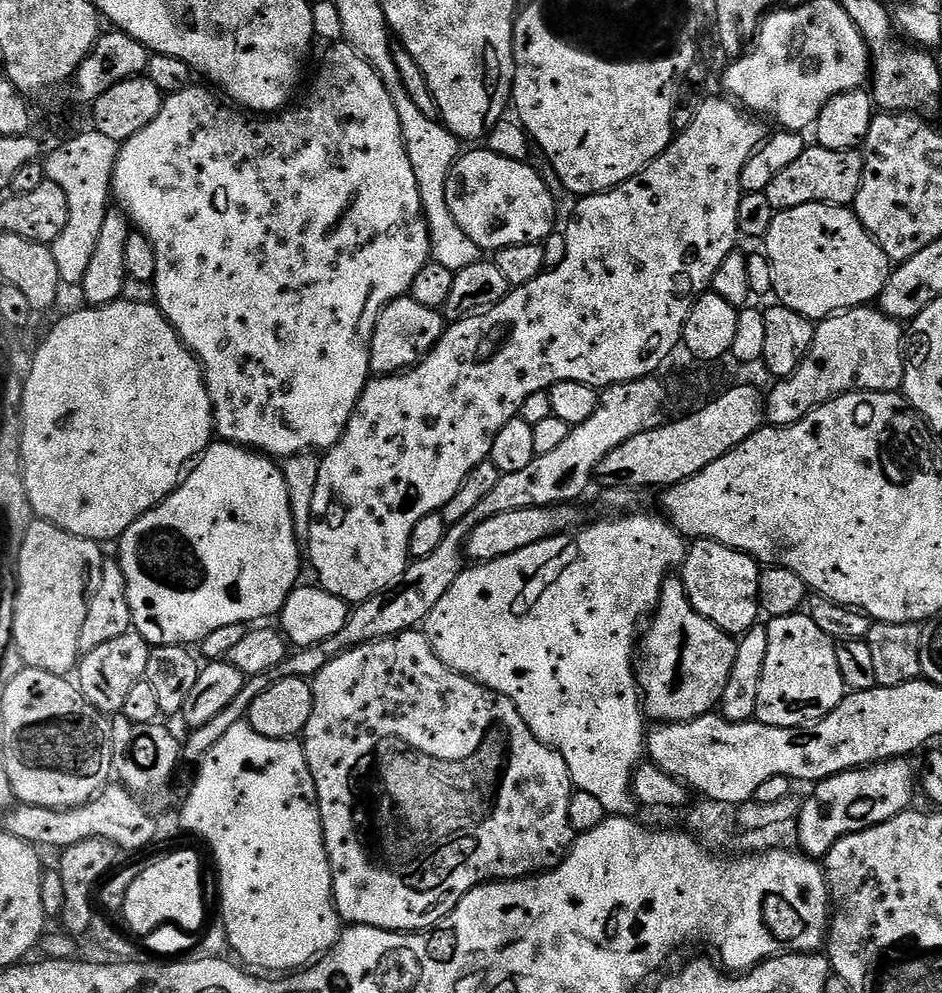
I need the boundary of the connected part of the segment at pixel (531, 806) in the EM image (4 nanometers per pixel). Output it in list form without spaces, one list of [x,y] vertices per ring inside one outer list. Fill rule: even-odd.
[[[423,631],[403,632],[385,640],[359,644],[326,662],[326,666],[322,666],[322,670],[311,677],[310,683],[314,694],[314,714],[310,714],[310,722],[306,722],[302,743],[310,774],[314,778],[324,845],[332,867],[332,897],[336,912],[345,925],[361,924],[405,934],[431,930],[438,921],[453,912],[466,893],[478,885],[501,880],[523,880],[526,876],[537,875],[538,868],[524,864],[524,860],[532,856],[528,848],[556,848],[552,852],[553,861],[564,859],[574,839],[568,817],[574,789],[566,762],[562,762],[553,748],[534,738],[530,726],[522,722],[522,714],[518,714],[510,698],[447,668],[434,654]]]

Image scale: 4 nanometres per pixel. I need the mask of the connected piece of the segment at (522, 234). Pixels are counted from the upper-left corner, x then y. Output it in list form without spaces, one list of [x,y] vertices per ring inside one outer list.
[[[480,146],[477,152],[465,151],[454,162],[450,178],[446,178],[446,202],[450,205],[450,214],[462,226],[462,231],[469,236],[481,250],[496,253],[499,248],[518,246],[519,244],[538,244],[557,231],[556,208],[558,201],[551,196],[545,183],[522,160],[502,158],[502,154],[489,152],[487,147]]]

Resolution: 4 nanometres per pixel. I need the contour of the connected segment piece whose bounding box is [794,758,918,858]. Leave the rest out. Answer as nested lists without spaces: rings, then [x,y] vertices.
[[[904,758],[885,760],[871,766],[854,768],[851,772],[840,772],[837,776],[819,781],[813,787],[816,789],[809,794],[808,801],[805,799],[801,803],[800,814],[794,821],[796,840],[800,843],[797,844],[799,851],[806,856],[823,858],[842,838],[866,830],[870,826],[878,826],[898,814],[909,811],[913,807],[912,795],[918,792],[918,772],[915,772],[908,763],[909,761]]]

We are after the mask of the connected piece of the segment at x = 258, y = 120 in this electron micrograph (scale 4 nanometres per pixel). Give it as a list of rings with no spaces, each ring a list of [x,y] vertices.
[[[336,42],[325,48],[328,49],[325,50],[324,57],[320,60],[320,69],[317,70],[316,77],[312,80],[312,89],[309,90],[308,97],[301,104],[293,103],[275,114],[249,114],[247,111],[233,106],[227,99],[221,98],[208,86],[203,86],[204,88],[193,86],[165,95],[162,110],[158,110],[158,118],[154,118],[154,122],[150,122],[150,126],[146,126],[146,130],[138,130],[138,134],[134,134],[134,138],[120,144],[120,153],[112,175],[111,195],[114,197],[115,203],[123,209],[129,221],[143,236],[148,237],[148,241],[154,246],[154,254],[158,258],[158,270],[154,281],[156,286],[155,305],[160,309],[162,315],[172,323],[174,330],[180,335],[181,342],[195,354],[204,370],[204,381],[212,403],[212,422],[215,435],[225,444],[240,444],[243,448],[250,448],[273,458],[302,456],[315,453],[317,450],[327,450],[336,445],[338,438],[342,438],[342,434],[354,414],[354,406],[358,406],[358,398],[370,379],[372,372],[370,342],[374,338],[374,326],[378,326],[378,318],[386,305],[394,302],[399,296],[407,296],[411,293],[414,277],[417,276],[418,270],[422,270],[422,266],[429,264],[432,254],[428,224],[424,221],[424,211],[422,210],[422,198],[418,194],[418,180],[414,178],[414,168],[410,166],[410,156],[406,154],[406,146],[402,138],[402,122],[398,118],[398,110],[394,110],[394,98],[390,98],[382,78],[378,78],[374,66],[370,66],[370,62],[366,62],[366,58],[362,58],[362,54],[358,54],[358,50],[354,50],[346,42]]]

